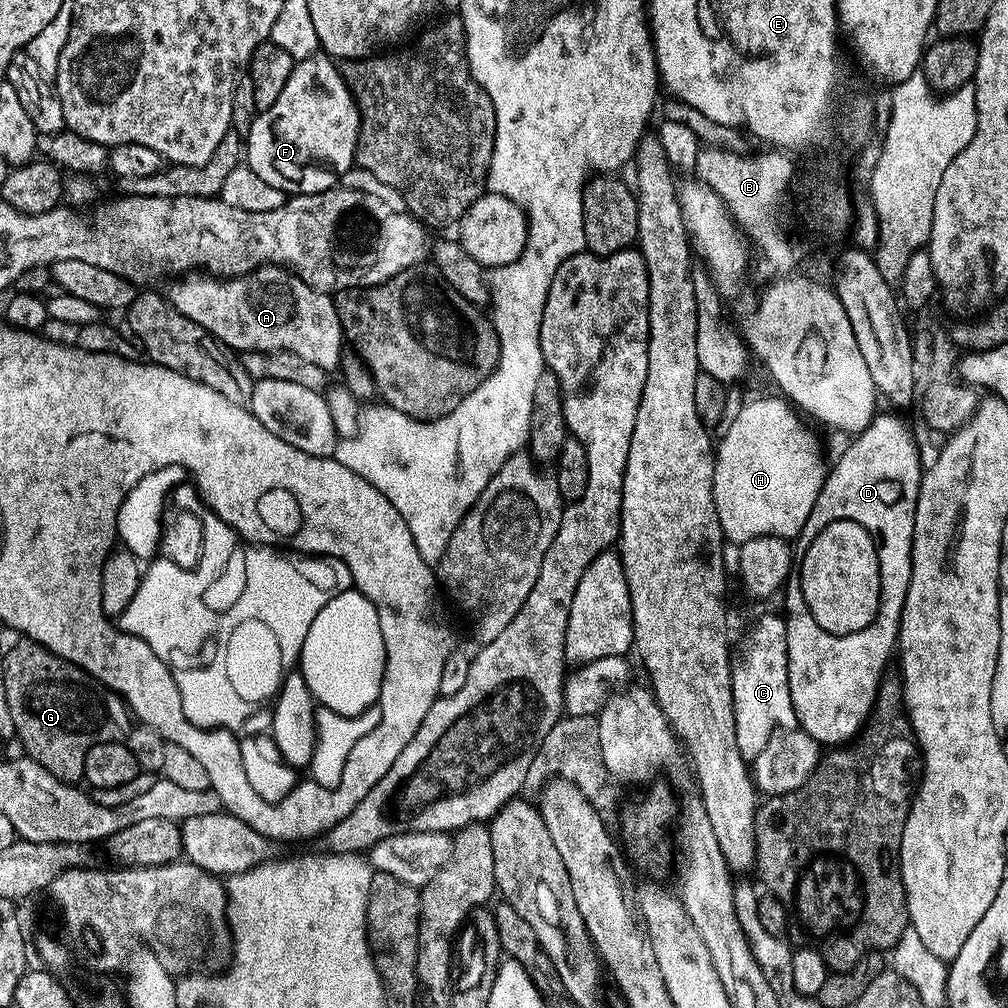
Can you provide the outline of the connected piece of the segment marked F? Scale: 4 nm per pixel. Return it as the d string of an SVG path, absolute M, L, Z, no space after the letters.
M313 54L293 63L290 78L286 86L282 86L282 94L278 94L278 102L257 115L246 134L246 164L263 181L285 194L312 196L315 192L337 187L344 171L353 167L359 133L360 112L342 78L337 61L324 54Z

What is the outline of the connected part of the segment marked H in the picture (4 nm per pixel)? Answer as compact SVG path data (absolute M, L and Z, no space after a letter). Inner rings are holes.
M775 395L760 396L742 405L736 417L727 421L728 429L715 445L714 502L724 539L731 543L733 540L736 546L759 536L799 537L824 485L826 463L815 434L803 424L801 413L783 395Z

